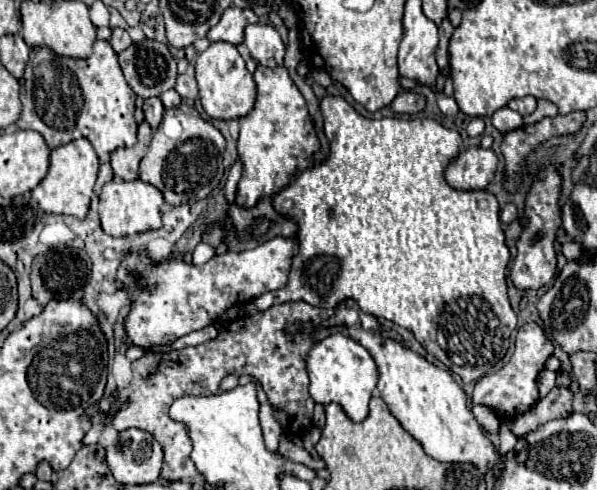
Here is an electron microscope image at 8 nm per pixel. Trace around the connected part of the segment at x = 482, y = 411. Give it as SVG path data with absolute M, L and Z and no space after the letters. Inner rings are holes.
M479 404L479 406L473 406L471 412L473 412L473 416L479 420L479 424L485 430L489 430L489 432L497 432L499 430L499 420L497 420L497 416L495 416L495 412L491 408Z

